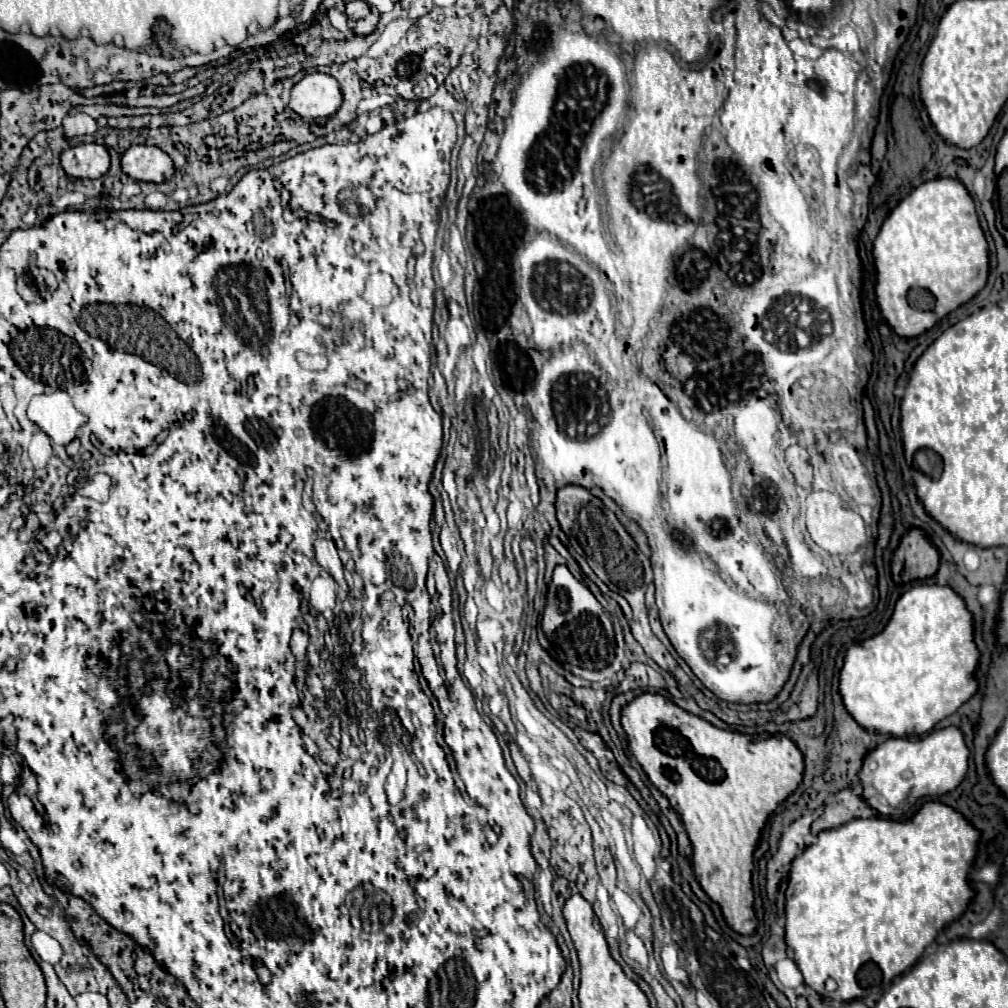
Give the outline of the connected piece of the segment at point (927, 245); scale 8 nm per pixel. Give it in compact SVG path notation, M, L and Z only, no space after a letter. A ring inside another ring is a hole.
M956 179L926 181L916 187L886 217L874 241L876 265L876 301L888 325L900 337L918 337L934 327L942 317L968 303L988 279L988 243L978 223L974 201L966 187Z

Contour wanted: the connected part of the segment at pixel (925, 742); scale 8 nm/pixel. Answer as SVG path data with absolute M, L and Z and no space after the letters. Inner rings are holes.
M946 727L920 739L888 739L864 757L858 773L862 799L882 817L902 819L910 815L920 797L938 797L960 785L968 771L968 747L960 729Z

